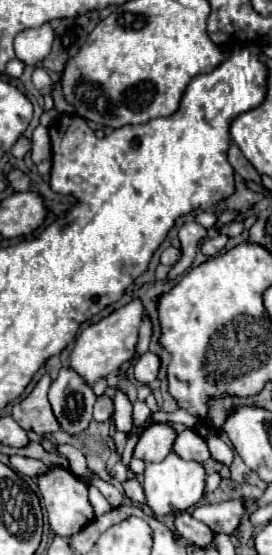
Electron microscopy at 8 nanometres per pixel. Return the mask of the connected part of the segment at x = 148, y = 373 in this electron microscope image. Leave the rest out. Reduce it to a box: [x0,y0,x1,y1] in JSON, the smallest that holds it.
[135,352,161,384]

